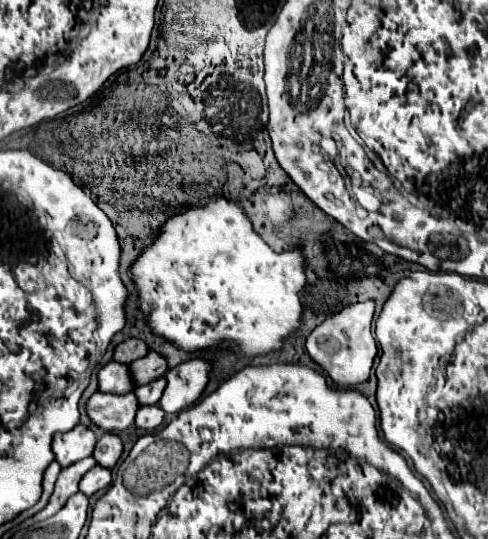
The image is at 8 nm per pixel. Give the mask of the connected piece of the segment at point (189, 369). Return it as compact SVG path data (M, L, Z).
M191 359L171 369L165 375L167 387L163 391L163 397L157 401L157 407L167 415L173 415L193 405L207 385L209 369L211 365L203 359Z

